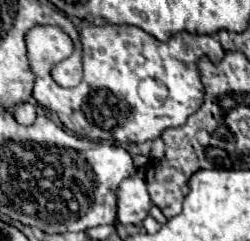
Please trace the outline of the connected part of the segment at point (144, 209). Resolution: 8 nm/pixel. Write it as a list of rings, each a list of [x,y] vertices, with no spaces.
[[[135,173],[125,179],[119,187],[117,197],[117,219],[123,225],[139,225],[151,211],[153,201],[149,199],[149,191],[145,187],[145,175]]]

